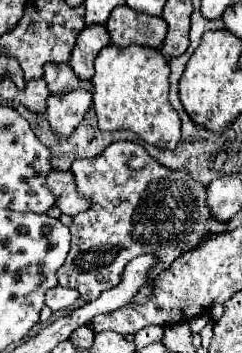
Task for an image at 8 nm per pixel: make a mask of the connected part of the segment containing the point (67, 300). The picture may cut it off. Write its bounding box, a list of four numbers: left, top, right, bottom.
[46,285,78,311]

